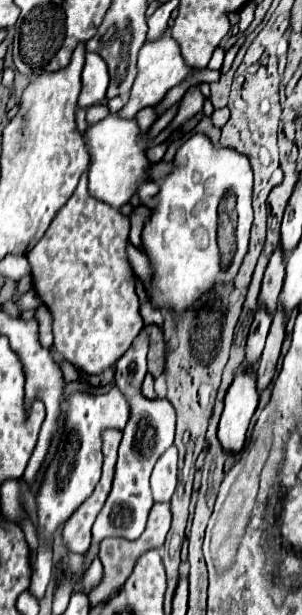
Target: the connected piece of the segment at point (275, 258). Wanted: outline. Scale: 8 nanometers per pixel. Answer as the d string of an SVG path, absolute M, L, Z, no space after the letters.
M277 247L269 259L261 285L261 295L259 295L259 305L269 307L269 313L273 313L277 307L277 297L281 293L283 279L285 279L285 255L283 249Z

